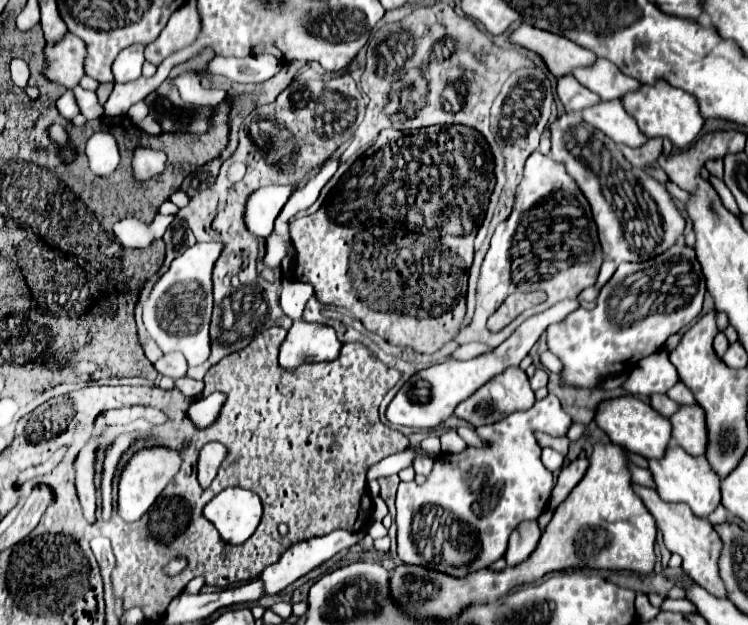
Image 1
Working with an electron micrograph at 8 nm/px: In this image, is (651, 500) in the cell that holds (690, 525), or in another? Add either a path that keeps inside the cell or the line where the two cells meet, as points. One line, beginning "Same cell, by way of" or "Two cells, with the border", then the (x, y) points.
Same cell, by way of (670, 518)

